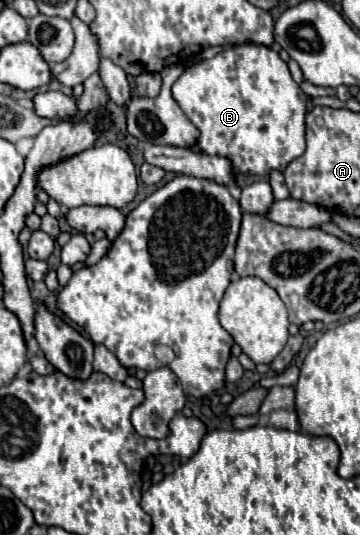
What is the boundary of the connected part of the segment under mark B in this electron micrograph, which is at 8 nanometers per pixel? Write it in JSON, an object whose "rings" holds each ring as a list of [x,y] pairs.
{"rings":[[[242,44],[218,52],[214,58],[194,64],[182,72],[172,86],[172,96],[190,122],[200,130],[194,144],[196,152],[228,158],[236,174],[266,176],[272,170],[284,172],[286,166],[304,154],[304,114],[308,96],[292,80],[286,62],[268,46]]]}

